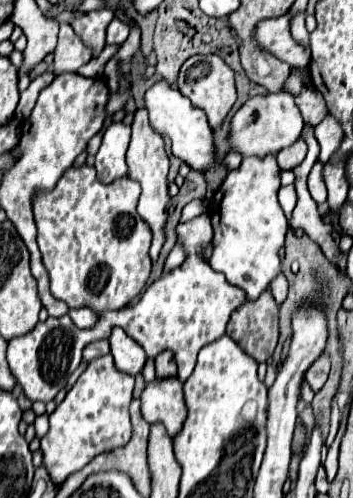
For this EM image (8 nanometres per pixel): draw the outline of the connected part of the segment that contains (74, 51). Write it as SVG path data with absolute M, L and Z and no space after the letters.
M60 23L60 33L54 49L54 73L56 76L66 72L76 72L84 63L92 59L90 47L74 33L68 23Z

